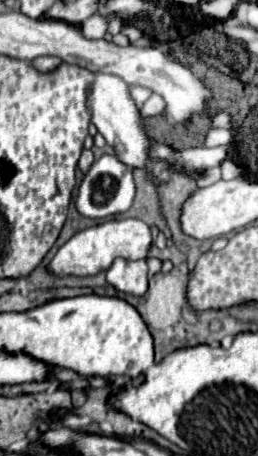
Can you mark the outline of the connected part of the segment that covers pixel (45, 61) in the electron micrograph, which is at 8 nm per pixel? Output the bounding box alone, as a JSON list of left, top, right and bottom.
[34,56,62,72]

